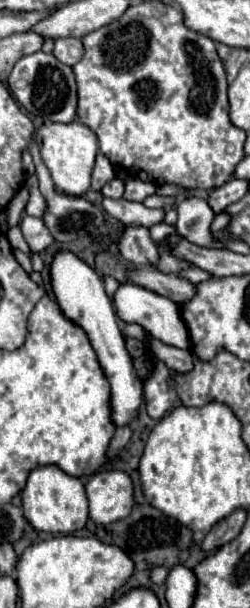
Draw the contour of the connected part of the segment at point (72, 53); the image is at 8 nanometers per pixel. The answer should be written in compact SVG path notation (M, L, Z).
M65 37L65 39L55 39L55 49L53 55L65 63L65 65L75 65L83 57L83 45L75 37Z

